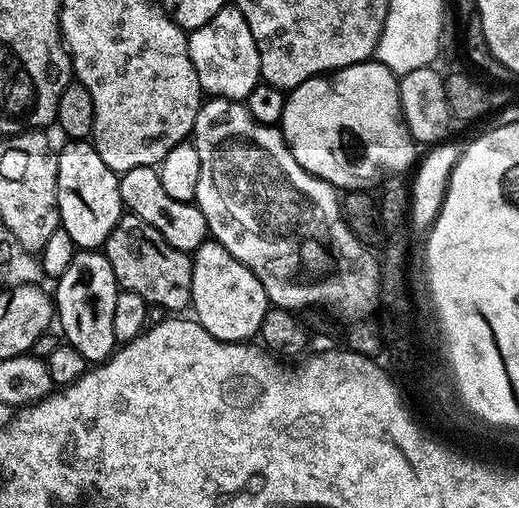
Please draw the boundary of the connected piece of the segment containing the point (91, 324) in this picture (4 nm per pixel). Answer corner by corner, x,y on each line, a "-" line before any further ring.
78,251
55,285
54,313
64,332
63,340
75,347
89,363
107,361
118,345
114,335
114,303
118,303
122,290
116,284
114,267
110,267
103,252

